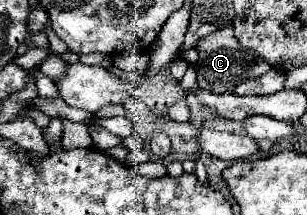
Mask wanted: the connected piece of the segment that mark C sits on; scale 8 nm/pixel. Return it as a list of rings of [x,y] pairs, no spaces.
[[[221,28],[219,32],[213,32],[211,36],[205,36],[197,44],[199,60],[197,60],[197,84],[201,88],[207,88],[211,92],[233,92],[237,84],[263,76],[265,72],[271,70],[271,64],[265,64],[257,52],[249,52],[249,48],[241,48],[239,40],[233,34],[233,28]]]

